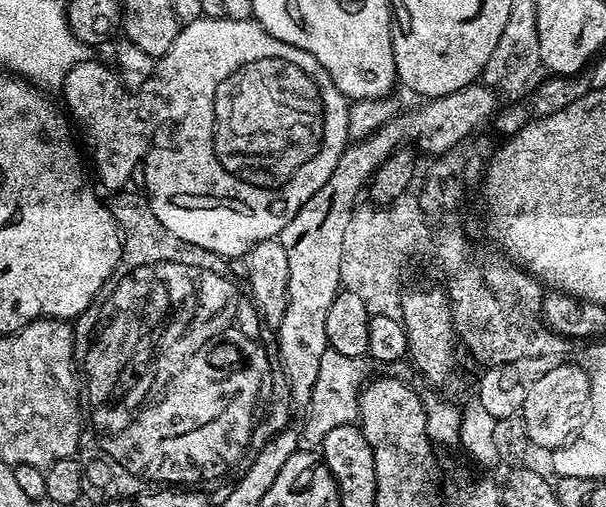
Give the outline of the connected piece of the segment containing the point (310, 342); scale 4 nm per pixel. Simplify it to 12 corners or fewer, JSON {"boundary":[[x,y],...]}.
{"boundary":[[472,85],[396,115],[341,153],[278,235],[289,263],[278,366],[309,407],[341,290],[341,247],[375,170],[435,157],[492,118]]}

